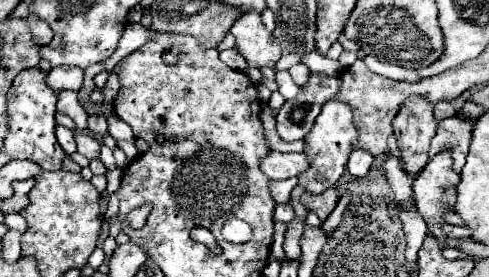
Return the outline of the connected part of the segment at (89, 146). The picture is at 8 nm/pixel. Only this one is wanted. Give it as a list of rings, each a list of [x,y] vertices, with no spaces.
[[[75,129],[75,139],[77,139],[77,151],[81,155],[85,155],[87,159],[99,159],[101,153],[101,143],[93,137],[85,137],[79,133],[79,129]]]

